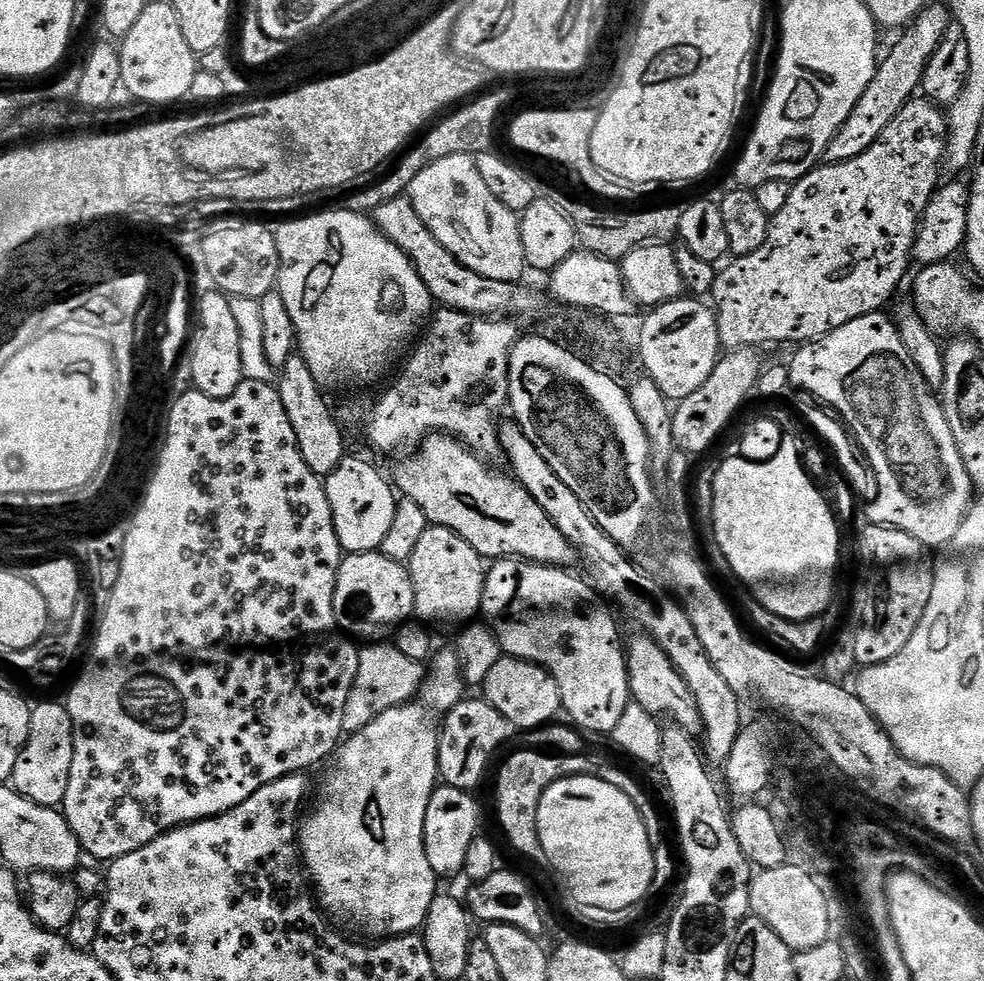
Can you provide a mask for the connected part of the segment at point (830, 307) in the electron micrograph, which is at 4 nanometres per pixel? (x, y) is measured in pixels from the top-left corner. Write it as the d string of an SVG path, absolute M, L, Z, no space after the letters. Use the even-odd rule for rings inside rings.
M913 98L906 106L902 106L898 118L894 118L894 122L890 122L890 126L882 130L878 142L874 142L870 150L858 154L858 158L848 160L845 164L825 163L823 166L817 166L801 180L795 181L790 190L790 198L786 198L786 206L782 206L782 210L778 210L778 214L771 217L766 242L762 242L762 246L758 246L754 254L735 257L729 268L719 269L710 300L714 305L721 345L731 350L733 348L759 349L760 344L784 344L787 340L811 342L822 339L827 332L838 330L838 326L846 326L846 322L854 322L854 318L862 318L871 312L881 311L885 307L883 304L895 294L896 287L903 282L904 271L907 270L908 264L913 263L912 247L916 241L916 228L920 224L920 216L926 210L933 192L941 183L940 164L942 168L942 161L946 156L947 138L948 122L945 113L927 98Z

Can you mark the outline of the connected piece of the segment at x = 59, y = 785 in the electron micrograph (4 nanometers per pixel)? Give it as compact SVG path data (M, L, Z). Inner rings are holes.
M63 703L35 705L30 718L28 741L18 754L18 762L14 762L11 787L18 794L47 808L63 805L66 786L70 782L70 762L74 762L74 738L67 707Z

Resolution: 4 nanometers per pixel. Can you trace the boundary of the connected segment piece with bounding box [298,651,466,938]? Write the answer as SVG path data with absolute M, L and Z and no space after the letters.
M439 652L431 657L419 692L407 704L386 710L386 714L380 714L362 730L351 733L339 745L331 761L332 769L320 784L316 812L309 816L307 813L298 825L302 863L314 885L319 907L329 917L340 916L346 927L376 936L372 938L419 933L424 927L430 902L434 902L438 894L438 877L424 849L426 806L430 806L430 798L438 787L439 727L448 711L466 696L457 653Z

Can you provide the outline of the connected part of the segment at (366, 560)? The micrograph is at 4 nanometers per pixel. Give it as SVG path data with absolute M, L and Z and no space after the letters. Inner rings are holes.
M379 550L353 552L341 559L334 590L334 618L341 632L380 638L383 632L391 633L405 620L413 619L415 610L412 576L405 565L386 558Z

